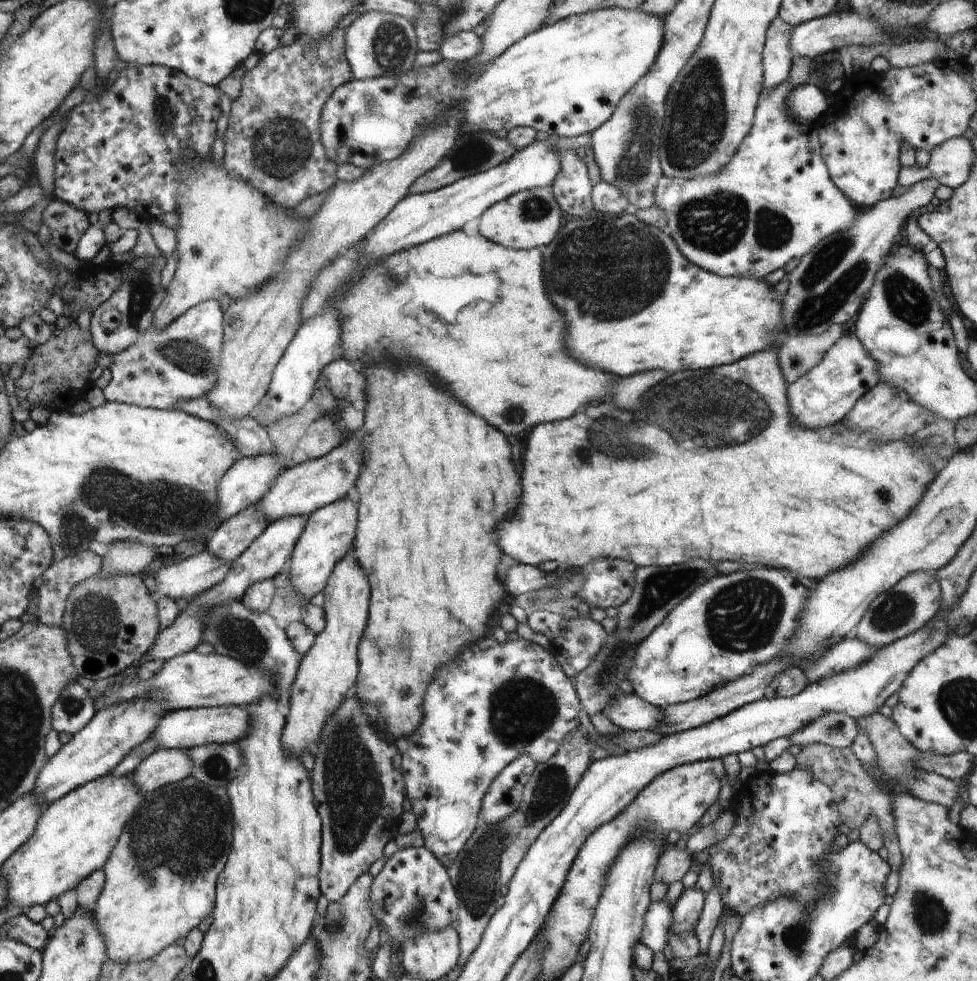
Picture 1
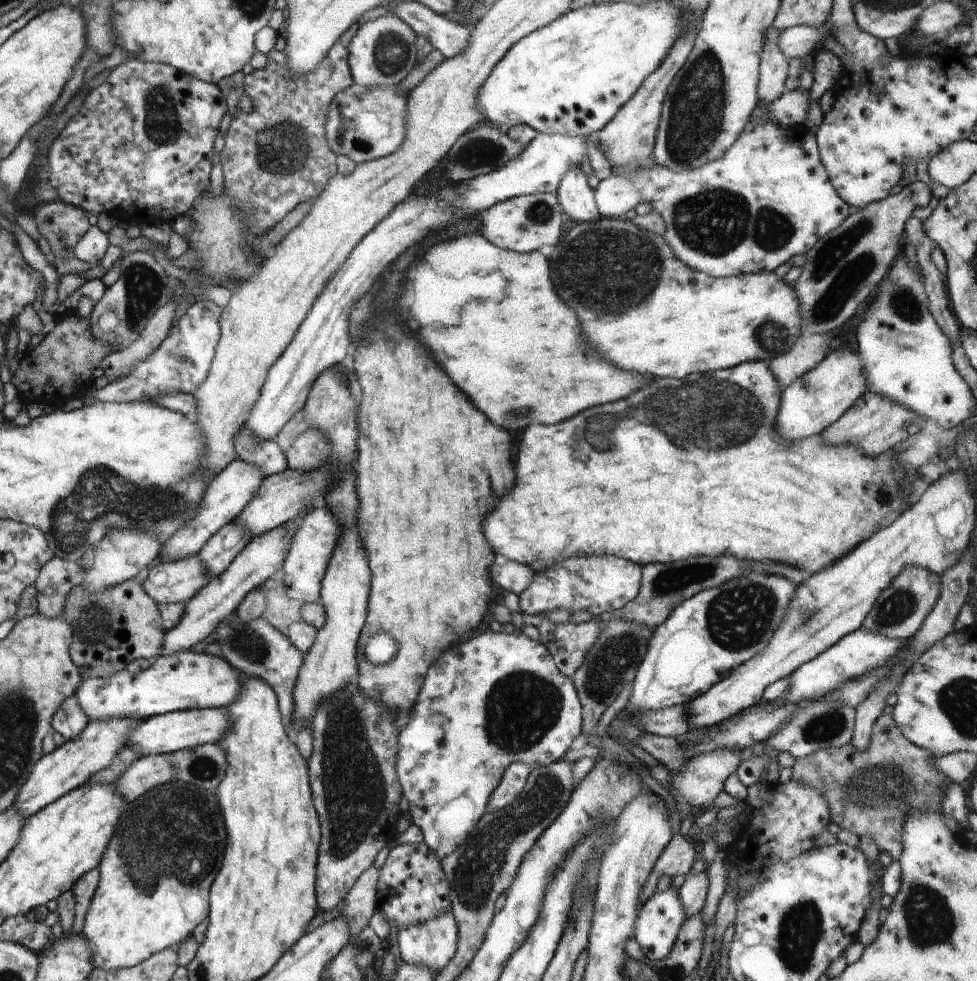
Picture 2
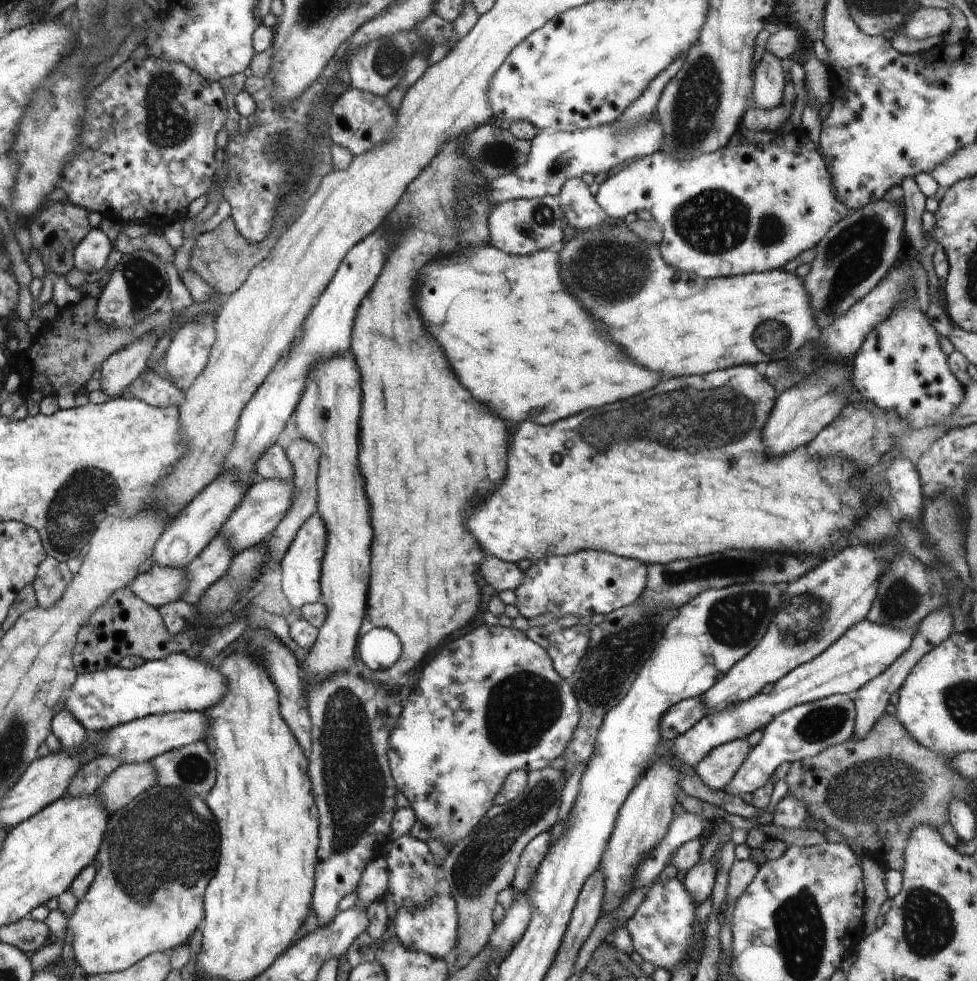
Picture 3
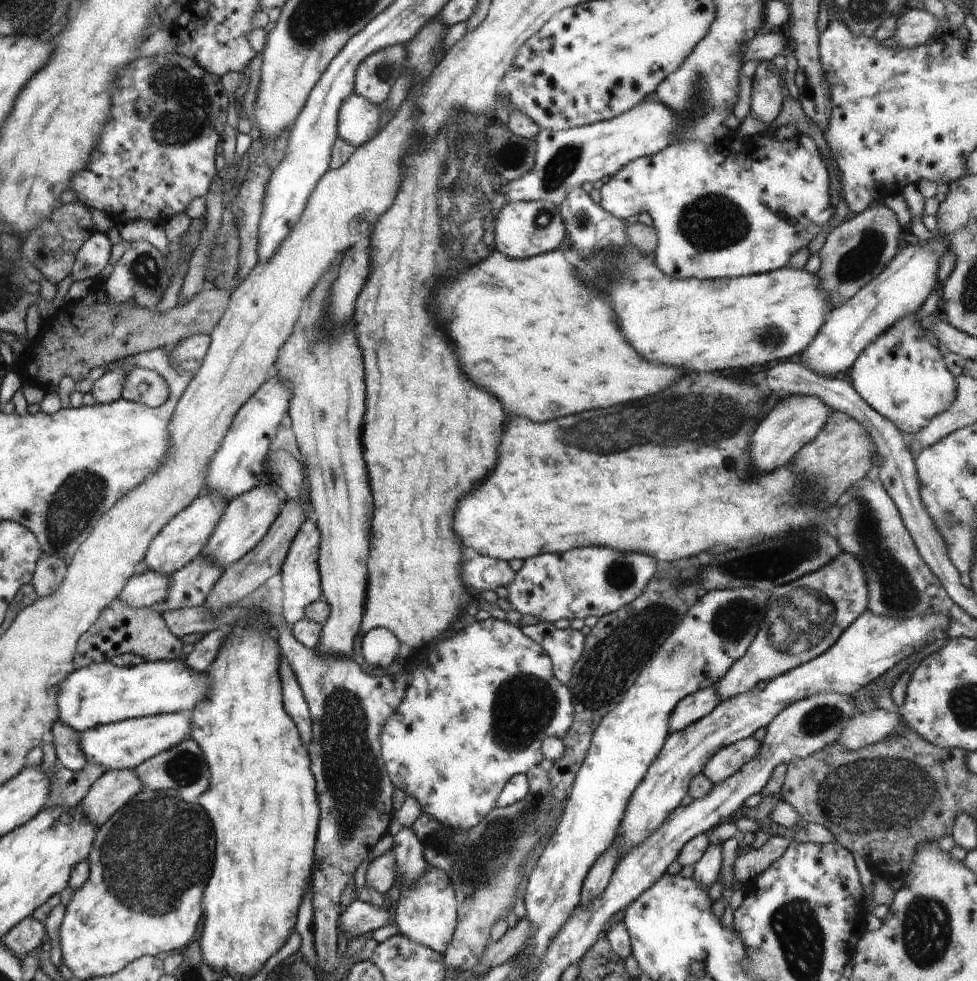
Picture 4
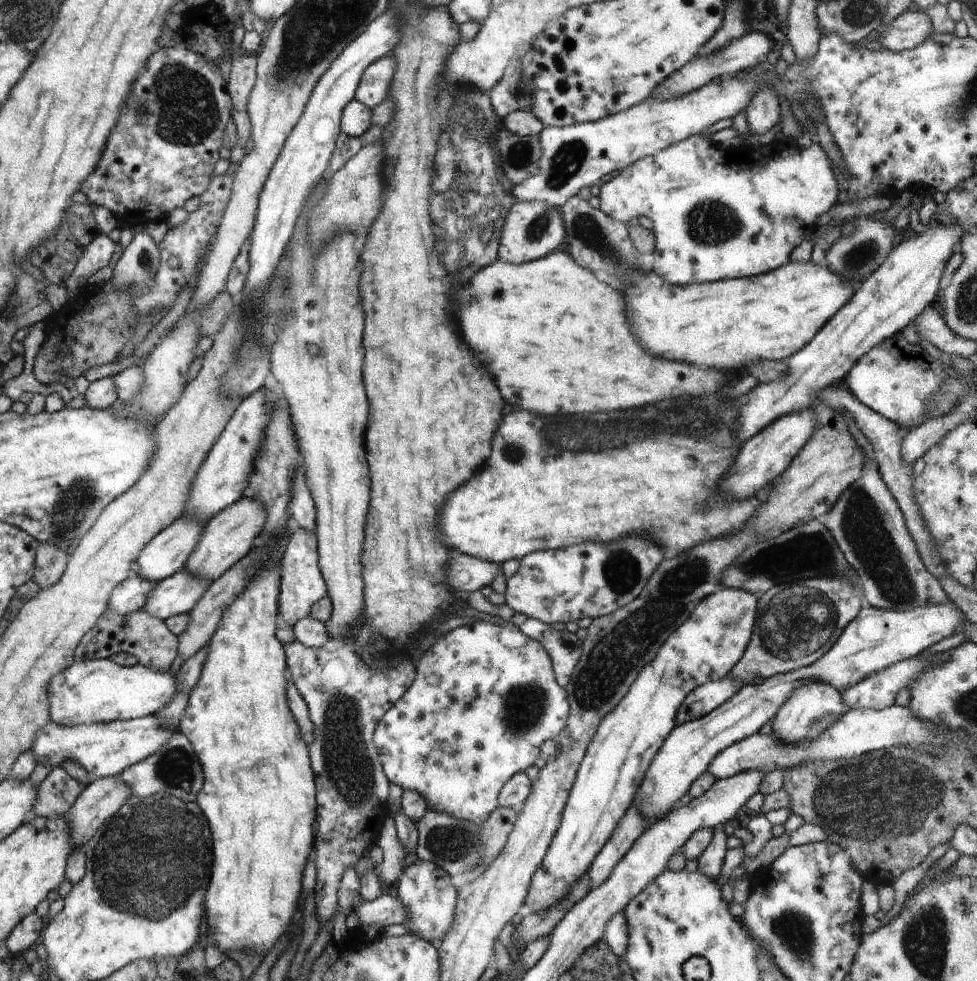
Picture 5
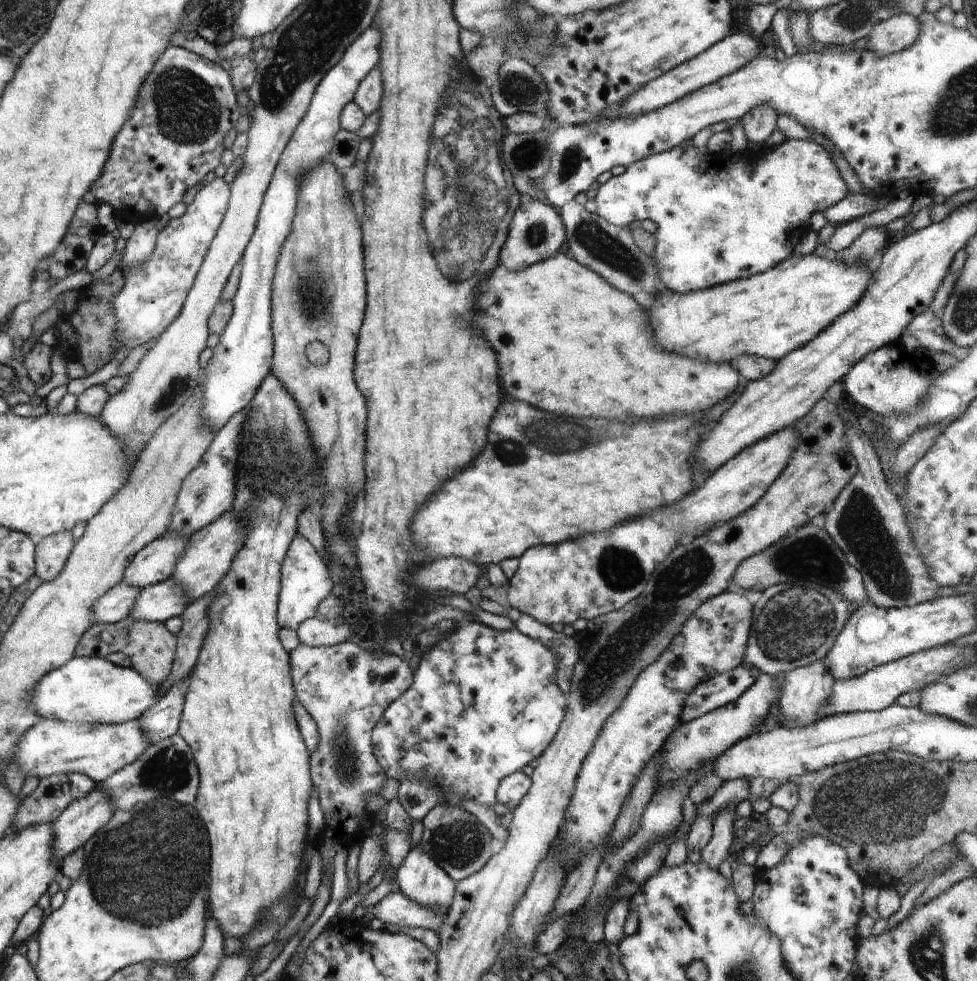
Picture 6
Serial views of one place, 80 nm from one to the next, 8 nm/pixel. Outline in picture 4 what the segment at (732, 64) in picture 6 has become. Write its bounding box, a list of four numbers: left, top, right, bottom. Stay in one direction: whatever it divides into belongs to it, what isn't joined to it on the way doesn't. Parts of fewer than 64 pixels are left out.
[742,33,790,62]

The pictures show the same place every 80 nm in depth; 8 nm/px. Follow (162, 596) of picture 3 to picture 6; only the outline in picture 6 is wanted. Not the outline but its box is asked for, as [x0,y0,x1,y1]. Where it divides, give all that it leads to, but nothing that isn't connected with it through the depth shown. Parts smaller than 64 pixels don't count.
[93,581,141,623]

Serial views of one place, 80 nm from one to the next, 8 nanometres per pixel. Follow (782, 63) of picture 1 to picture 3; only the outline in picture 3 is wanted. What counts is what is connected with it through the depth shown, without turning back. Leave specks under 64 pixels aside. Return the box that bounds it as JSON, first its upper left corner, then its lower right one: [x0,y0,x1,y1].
[752,52,785,110]

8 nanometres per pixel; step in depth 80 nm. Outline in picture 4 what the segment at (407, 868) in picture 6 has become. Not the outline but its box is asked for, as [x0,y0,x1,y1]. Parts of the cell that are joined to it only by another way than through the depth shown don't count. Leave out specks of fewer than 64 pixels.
[396,865,459,954]

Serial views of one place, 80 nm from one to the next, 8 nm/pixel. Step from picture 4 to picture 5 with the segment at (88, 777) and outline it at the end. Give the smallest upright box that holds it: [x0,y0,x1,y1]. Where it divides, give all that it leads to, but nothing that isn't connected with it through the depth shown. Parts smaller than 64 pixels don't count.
[29,767,85,818]

